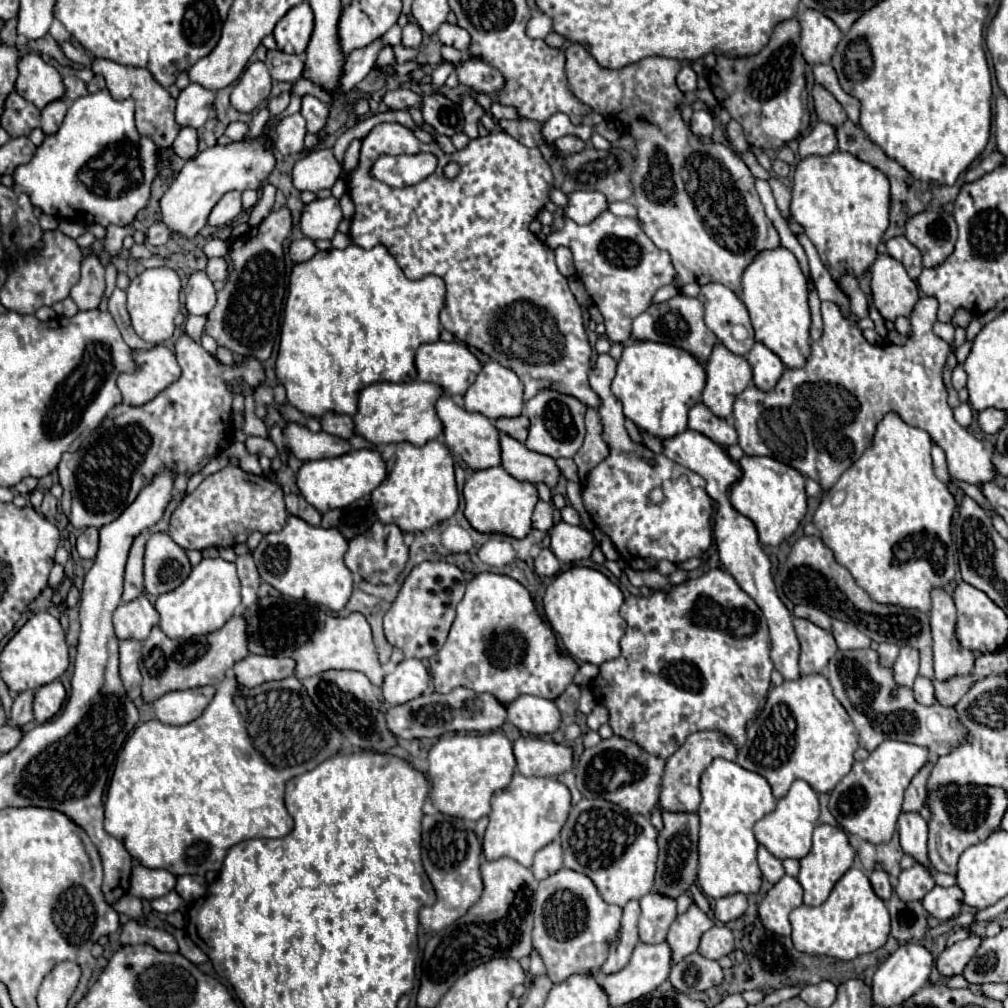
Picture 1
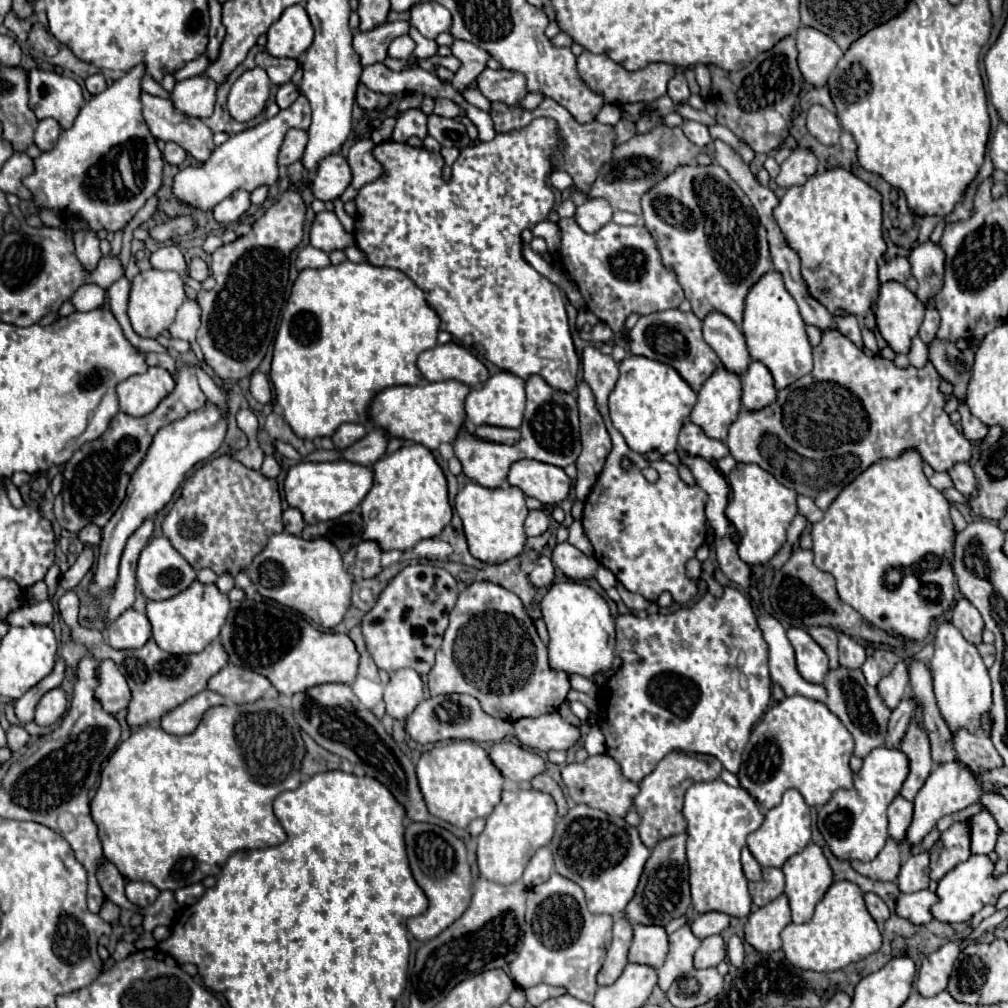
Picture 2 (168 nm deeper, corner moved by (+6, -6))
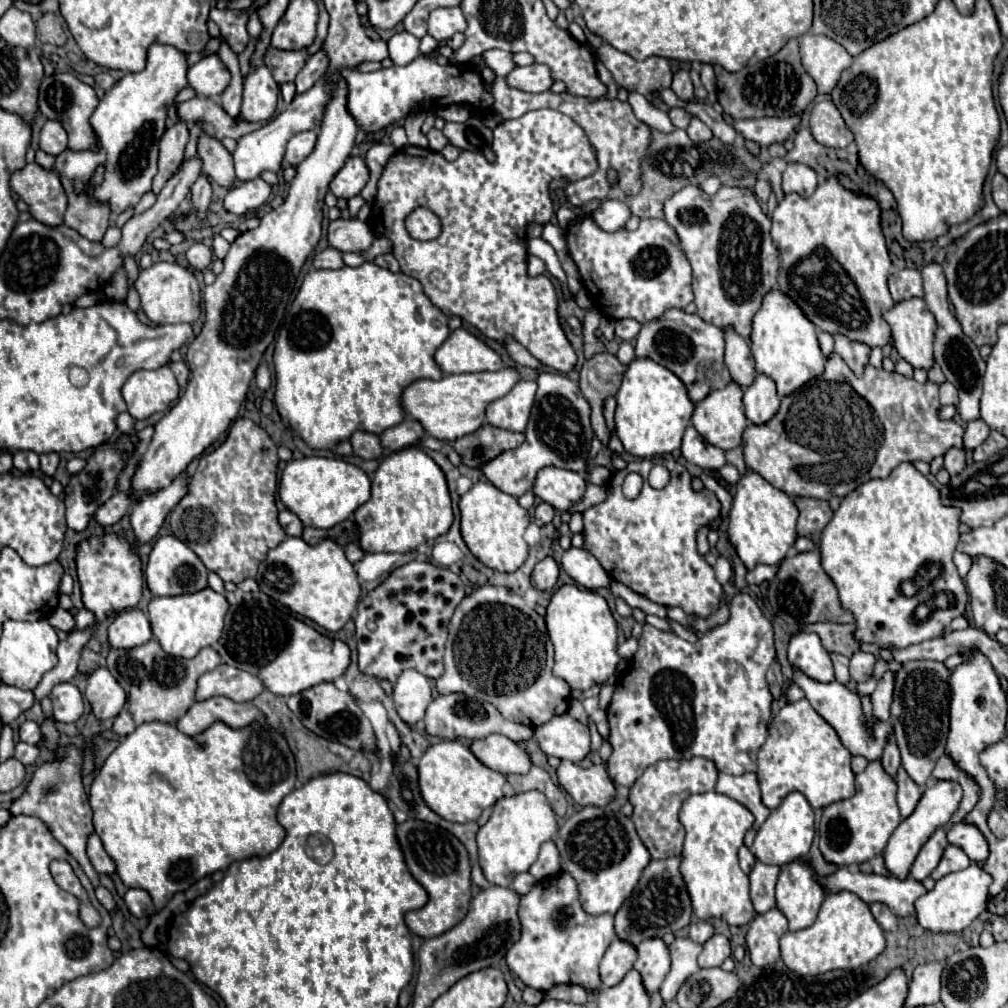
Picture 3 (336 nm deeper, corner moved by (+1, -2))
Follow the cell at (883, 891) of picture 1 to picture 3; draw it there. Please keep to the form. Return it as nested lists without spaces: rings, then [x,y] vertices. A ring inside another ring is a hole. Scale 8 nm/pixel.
[[[875,902],[875,904],[871,904],[869,908],[871,908],[873,918],[877,920],[877,924],[879,924],[885,932],[893,932],[893,930],[897,930],[897,916],[895,916],[885,904]]]

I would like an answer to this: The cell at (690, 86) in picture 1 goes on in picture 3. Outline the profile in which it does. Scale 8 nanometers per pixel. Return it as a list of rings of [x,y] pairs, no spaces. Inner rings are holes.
[[[679,70],[675,72],[673,76],[673,84],[671,84],[673,92],[681,98],[681,100],[693,100],[693,84],[691,84],[691,78],[689,78],[689,72],[687,70]]]

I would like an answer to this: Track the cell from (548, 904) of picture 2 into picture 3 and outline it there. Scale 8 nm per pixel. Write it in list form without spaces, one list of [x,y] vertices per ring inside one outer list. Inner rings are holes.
[[[561,872],[549,880],[541,880],[533,890],[521,896],[519,904],[521,938],[509,948],[505,960],[529,988],[547,992],[555,984],[577,984],[585,990],[599,990],[599,962],[615,940],[613,916],[591,916],[579,904],[577,882],[569,872]]]

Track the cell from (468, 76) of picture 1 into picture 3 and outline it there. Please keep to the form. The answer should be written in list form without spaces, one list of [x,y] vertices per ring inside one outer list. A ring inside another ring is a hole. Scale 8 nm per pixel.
[[[531,64],[531,66],[519,66],[507,76],[509,86],[525,90],[525,92],[545,92],[553,86],[553,76],[549,72],[549,66],[545,64]]]

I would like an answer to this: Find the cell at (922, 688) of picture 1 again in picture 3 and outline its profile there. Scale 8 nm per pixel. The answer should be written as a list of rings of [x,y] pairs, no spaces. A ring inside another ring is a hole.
[[[891,736],[885,752],[883,752],[883,758],[881,758],[881,764],[883,764],[883,770],[895,778],[897,776],[897,770],[901,766],[901,756],[899,756],[899,750],[897,750],[897,744],[895,744],[895,736]]]

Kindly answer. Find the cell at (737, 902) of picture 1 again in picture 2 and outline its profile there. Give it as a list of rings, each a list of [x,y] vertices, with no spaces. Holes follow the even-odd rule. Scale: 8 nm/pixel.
[[[704,912],[692,922],[692,932],[702,940],[712,934],[720,934],[730,926],[730,916],[724,912]]]

